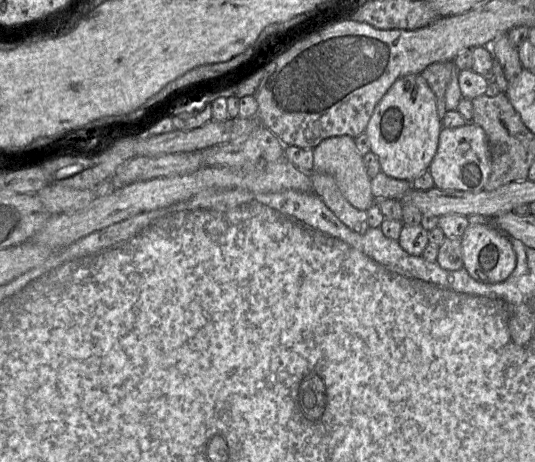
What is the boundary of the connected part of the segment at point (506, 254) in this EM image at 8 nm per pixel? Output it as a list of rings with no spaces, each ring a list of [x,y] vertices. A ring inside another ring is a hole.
[[[469,224],[461,237],[463,267],[478,282],[506,280],[516,267],[516,254],[494,225]]]

